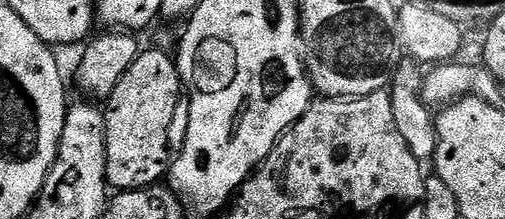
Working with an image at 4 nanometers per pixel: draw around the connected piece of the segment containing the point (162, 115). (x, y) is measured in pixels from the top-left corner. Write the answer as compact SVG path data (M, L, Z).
M154 46L151 52L139 51L136 62L120 78L116 90L104 108L106 118L106 183L114 190L149 188L167 175L170 152L170 127L178 112L178 99L184 96L184 85L178 75L175 57L161 47Z

